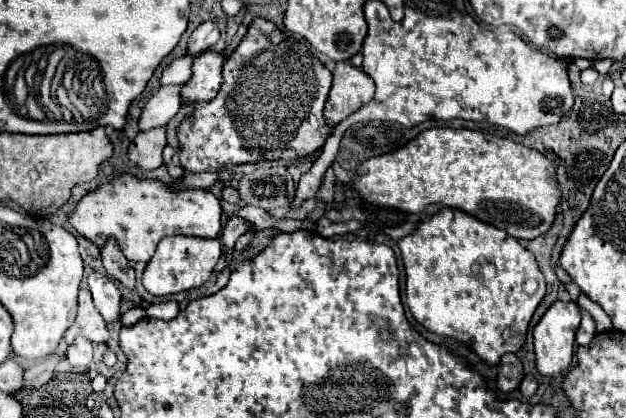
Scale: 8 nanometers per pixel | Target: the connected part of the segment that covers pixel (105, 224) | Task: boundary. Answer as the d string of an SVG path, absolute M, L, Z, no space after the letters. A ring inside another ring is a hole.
M124 173L88 191L68 215L68 223L98 249L102 249L108 239L114 239L128 261L148 263L162 237L218 237L222 229L222 207L218 197L206 189L170 189L160 179L138 179L132 173Z

